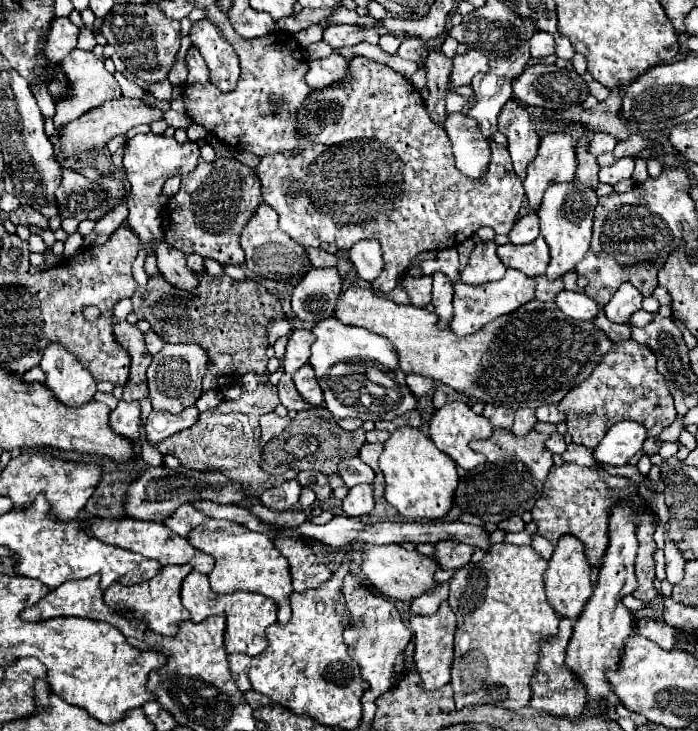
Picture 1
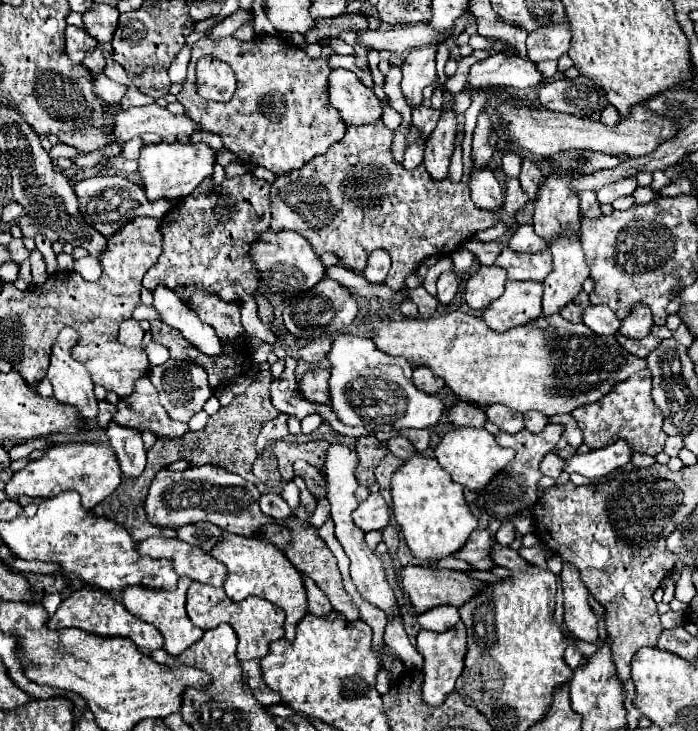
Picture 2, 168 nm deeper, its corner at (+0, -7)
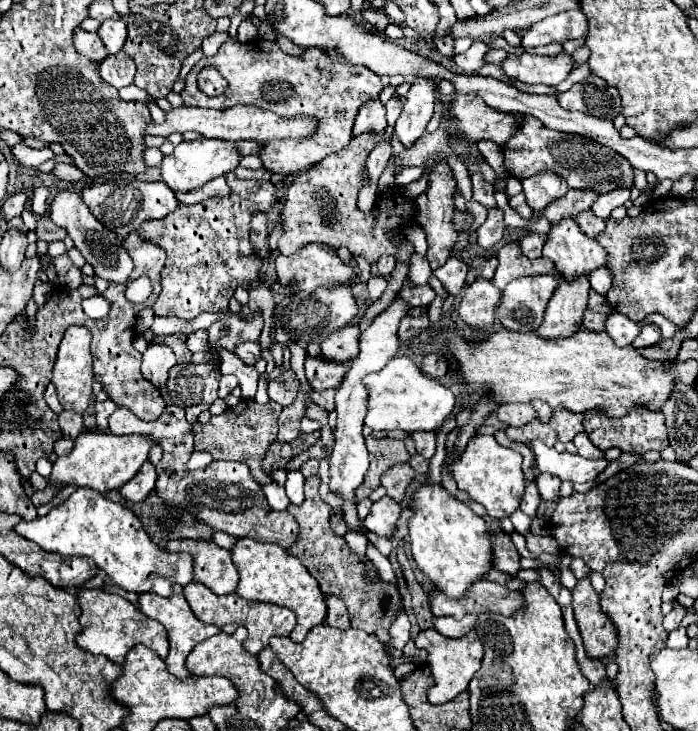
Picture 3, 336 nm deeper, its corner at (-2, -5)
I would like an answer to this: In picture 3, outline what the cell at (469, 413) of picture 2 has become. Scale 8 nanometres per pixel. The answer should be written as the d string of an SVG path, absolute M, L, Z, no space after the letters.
M492 412L488 418L486 418L486 424L478 430L478 434L490 434L490 436L494 436L498 430L506 430L508 426L506 424L502 424L500 420L498 420L498 416Z

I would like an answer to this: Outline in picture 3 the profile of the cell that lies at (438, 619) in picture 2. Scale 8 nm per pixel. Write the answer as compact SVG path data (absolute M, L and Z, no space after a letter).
M466 614L462 620L456 620L452 616L440 616L434 618L434 628L448 638L462 638L476 626L476 620L478 618L474 614Z

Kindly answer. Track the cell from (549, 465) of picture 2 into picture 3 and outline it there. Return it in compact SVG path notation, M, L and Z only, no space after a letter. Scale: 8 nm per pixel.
M538 474L538 478L536 478L536 486L538 486L540 498L548 500L548 502L554 502L558 498L560 484L562 484L560 478L554 478L552 474Z

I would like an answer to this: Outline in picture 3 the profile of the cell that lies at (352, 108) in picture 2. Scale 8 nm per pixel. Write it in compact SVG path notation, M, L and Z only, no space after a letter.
M370 100L366 102L358 116L356 116L356 122L354 122L354 128L352 128L352 134L358 136L358 134L380 134L386 130L386 108L380 100Z

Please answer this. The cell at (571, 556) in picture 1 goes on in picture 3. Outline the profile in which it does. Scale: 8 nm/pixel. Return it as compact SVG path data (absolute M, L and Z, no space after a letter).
M588 578L578 580L576 588L572 590L572 606L574 616L580 628L580 636L584 640L586 654L590 658L606 658L614 654L618 646L618 632L614 622L602 612L600 608L600 594L594 592Z

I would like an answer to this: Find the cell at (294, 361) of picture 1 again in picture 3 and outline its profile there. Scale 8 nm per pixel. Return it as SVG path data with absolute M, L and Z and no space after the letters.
M356 324L336 330L330 338L322 342L322 356L338 362L352 360L358 354L358 338L360 338L360 328Z

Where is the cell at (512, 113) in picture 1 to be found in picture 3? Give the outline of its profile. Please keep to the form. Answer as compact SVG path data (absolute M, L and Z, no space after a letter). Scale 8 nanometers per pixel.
M540 171L526 180L522 180L524 196L528 200L528 206L534 212L542 212L550 202L562 198L568 188L562 188L563 179L552 171Z

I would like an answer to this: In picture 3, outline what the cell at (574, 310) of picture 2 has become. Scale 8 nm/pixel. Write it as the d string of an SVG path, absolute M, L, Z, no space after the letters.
M586 310L584 312L584 328L592 330L592 332L604 332L604 322L606 322L606 314L596 314Z

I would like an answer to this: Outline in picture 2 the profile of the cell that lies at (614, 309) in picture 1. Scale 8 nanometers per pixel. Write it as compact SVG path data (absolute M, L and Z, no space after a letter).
M636 304L636 308L632 308L630 316L626 316L620 322L620 334L640 340L650 334L652 324L654 322L652 322L652 314L648 312L648 308L644 308L644 304Z

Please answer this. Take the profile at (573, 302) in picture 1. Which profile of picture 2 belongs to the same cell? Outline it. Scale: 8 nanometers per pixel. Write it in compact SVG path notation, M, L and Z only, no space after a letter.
M590 304L588 308L584 308L582 322L592 332L604 334L604 336L614 336L620 328L620 320L616 318L616 314L608 306L596 306L596 304Z

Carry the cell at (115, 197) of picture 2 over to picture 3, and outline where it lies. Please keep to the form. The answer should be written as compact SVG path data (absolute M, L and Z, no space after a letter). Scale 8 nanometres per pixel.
M108 180L104 184L94 184L82 190L82 200L106 228L110 228L122 238L126 238L126 234L130 232L136 232L142 222L164 218L178 206L176 194L166 186L166 182L140 180Z

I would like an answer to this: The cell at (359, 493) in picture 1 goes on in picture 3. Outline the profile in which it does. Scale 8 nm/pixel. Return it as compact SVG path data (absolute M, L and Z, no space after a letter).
M384 496L382 500L378 500L378 502L372 504L372 510L366 516L364 526L370 532L378 534L378 536L390 538L394 534L394 530L396 530L396 520L398 520L400 512L402 512L400 504L394 502L390 496Z

